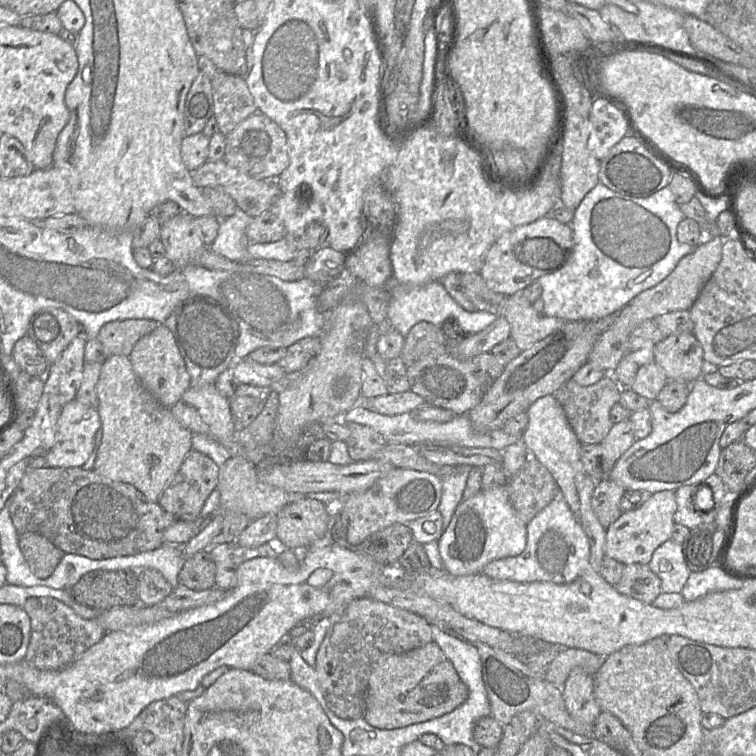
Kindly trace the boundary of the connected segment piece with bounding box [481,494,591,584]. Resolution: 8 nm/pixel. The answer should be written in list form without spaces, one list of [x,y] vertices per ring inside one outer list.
[[[561,494],[526,525],[526,530],[527,543],[521,554],[493,560],[481,573],[497,580],[567,584],[591,568],[590,542]]]

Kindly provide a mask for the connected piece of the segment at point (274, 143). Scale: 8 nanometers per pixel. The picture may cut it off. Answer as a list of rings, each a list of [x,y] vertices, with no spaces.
[[[255,112],[225,136],[224,161],[244,174],[260,180],[277,180],[289,165],[285,132],[266,115]]]

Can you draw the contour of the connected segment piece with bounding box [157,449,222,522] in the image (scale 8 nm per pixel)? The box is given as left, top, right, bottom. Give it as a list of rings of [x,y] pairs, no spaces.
[[[191,449],[179,470],[163,489],[157,503],[176,520],[197,521],[205,501],[218,486],[221,468],[205,454]]]

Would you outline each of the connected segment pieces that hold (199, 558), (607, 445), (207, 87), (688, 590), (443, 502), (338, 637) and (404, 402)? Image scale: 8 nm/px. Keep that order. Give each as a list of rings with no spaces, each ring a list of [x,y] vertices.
[[[208,551],[185,559],[178,575],[178,586],[196,591],[212,589],[215,586],[216,566]]]
[[[629,419],[618,424],[613,424],[608,435],[600,443],[603,448],[603,471],[609,474],[616,461],[633,445],[635,441]]]
[[[200,72],[194,79],[184,103],[184,136],[202,133],[205,124],[213,116],[211,79]]]
[[[717,562],[701,572],[691,572],[681,593],[690,602],[713,592],[739,589],[745,583],[741,579]]]
[[[456,466],[442,477],[442,495],[437,509],[443,517],[442,534],[449,526],[456,508],[463,501],[470,467],[474,466]]]
[[[369,597],[358,598],[330,615],[330,627],[317,651],[315,670],[322,695],[330,711],[343,719],[363,718],[369,676],[383,657],[403,654],[433,642],[431,625],[419,615]]]
[[[408,390],[400,393],[393,393],[393,394],[387,393],[386,395],[372,397],[372,398],[362,398],[361,396],[360,403],[356,404],[355,406],[362,405],[363,407],[365,407],[366,409],[372,412],[376,412],[383,415],[397,415],[403,413],[412,413],[421,406],[423,406],[424,404],[425,401],[421,396]]]

